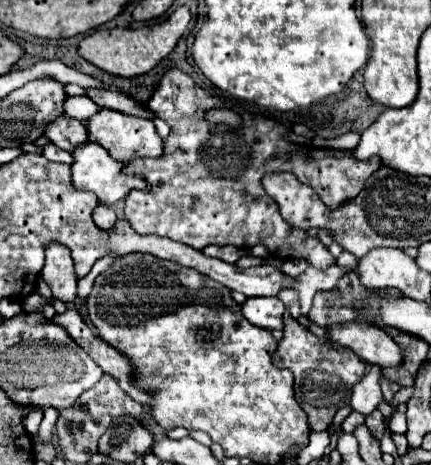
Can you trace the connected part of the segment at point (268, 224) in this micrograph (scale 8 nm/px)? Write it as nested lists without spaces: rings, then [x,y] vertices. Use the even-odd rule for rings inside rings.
[[[170,68],[160,78],[144,108],[168,122],[170,134],[164,140],[162,156],[134,158],[122,170],[150,182],[150,192],[140,190],[126,196],[124,218],[130,226],[142,236],[164,236],[196,250],[210,244],[232,244],[248,250],[262,242],[282,260],[306,258],[316,268],[334,264],[333,255],[319,239],[310,238],[304,230],[296,230],[282,220],[278,206],[262,192],[260,178],[266,172],[294,172],[298,180],[316,188],[322,202],[330,202],[330,208],[334,208],[358,196],[372,172],[380,168],[378,160],[354,162],[348,150],[330,152],[330,148],[316,148],[314,152],[290,142],[286,126],[268,118],[262,122],[254,114],[240,114],[242,124],[234,130],[226,124],[212,124],[204,114],[214,106],[218,106],[214,98],[182,70]],[[258,124],[266,126],[258,128]]]

